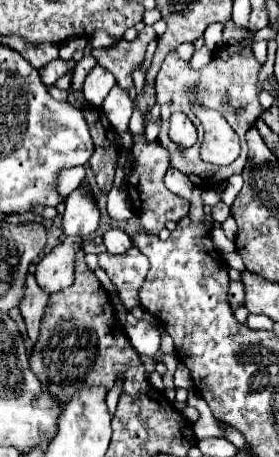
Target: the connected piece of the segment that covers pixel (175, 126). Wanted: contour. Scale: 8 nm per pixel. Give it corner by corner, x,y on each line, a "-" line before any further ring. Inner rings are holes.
173,112
169,118
169,138
181,148
191,148
195,144
195,126
183,112

